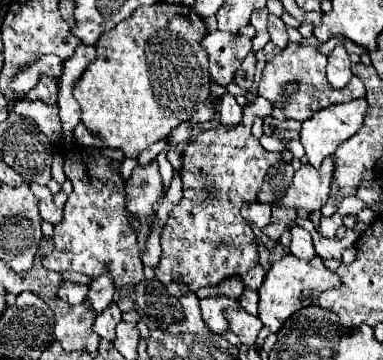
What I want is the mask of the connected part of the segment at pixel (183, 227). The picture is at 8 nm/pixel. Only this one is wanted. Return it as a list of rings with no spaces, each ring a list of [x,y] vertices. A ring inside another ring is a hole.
[[[256,97],[254,103],[244,107],[244,117],[234,129],[210,129],[200,139],[186,145],[182,153],[180,179],[184,185],[182,201],[170,211],[162,229],[162,257],[156,271],[156,279],[162,285],[170,281],[182,281],[192,293],[202,287],[218,285],[230,277],[242,277],[258,265],[258,245],[252,227],[242,219],[240,209],[244,203],[252,203],[258,197],[262,179],[268,167],[282,161],[282,153],[266,151],[252,135],[250,127],[254,117],[270,115],[274,105],[264,97]]]

